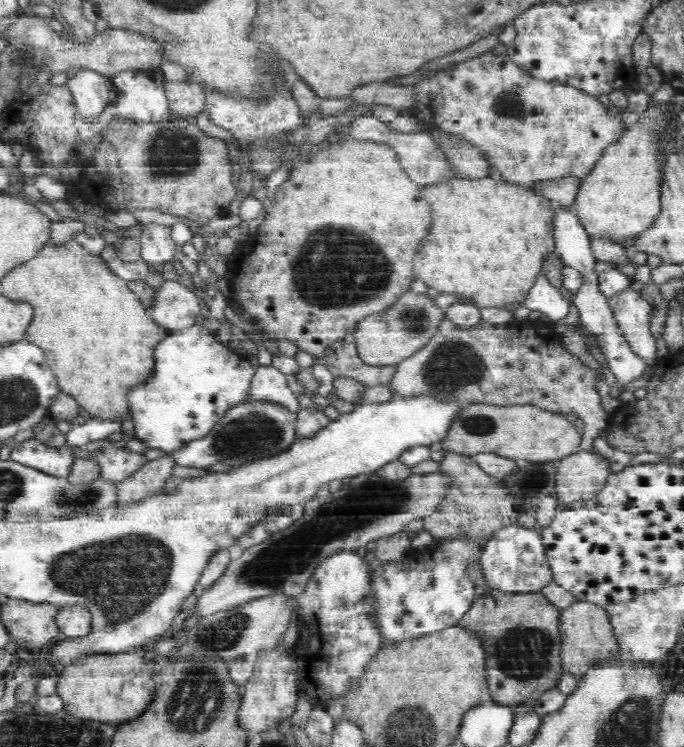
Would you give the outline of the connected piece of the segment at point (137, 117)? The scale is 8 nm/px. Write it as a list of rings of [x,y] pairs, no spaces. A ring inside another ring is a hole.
[[[151,70],[142,72],[125,71],[116,74],[110,78],[110,80],[113,84],[113,98],[110,100],[109,105],[97,117],[81,119],[76,124],[80,136],[80,146],[82,146],[86,140],[90,140],[92,136],[105,131],[107,124],[114,117],[124,117],[141,123],[164,123],[165,120],[173,117],[169,110],[164,85],[158,78],[154,80]]]

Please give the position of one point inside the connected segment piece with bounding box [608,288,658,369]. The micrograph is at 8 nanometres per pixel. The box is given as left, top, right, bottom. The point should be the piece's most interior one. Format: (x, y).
(631, 309)

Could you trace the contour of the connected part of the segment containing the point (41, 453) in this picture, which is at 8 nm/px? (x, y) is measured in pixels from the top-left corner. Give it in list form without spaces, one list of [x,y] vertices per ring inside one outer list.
[[[31,438],[12,446],[10,458],[18,464],[31,465],[32,468],[62,477],[67,476],[77,460],[73,459],[70,447],[75,446],[66,442],[60,448],[52,448]]]

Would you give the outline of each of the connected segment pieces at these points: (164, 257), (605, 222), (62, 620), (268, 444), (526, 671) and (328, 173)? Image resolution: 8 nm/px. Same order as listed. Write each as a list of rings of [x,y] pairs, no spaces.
[[[157,223],[142,224],[141,260],[150,266],[176,260],[178,245],[170,237],[171,227]]]
[[[650,110],[639,119],[640,124],[636,128],[626,130],[620,140],[605,148],[594,168],[583,177],[572,205],[589,238],[603,237],[604,240],[622,243],[648,230],[660,212],[666,154],[662,166],[662,156],[656,146],[656,132],[666,130],[668,124],[660,124],[658,116],[650,114]]]
[[[82,605],[60,606],[55,616],[59,632],[68,639],[83,638],[91,634],[93,618]]]
[[[268,401],[241,402],[228,411],[206,436],[188,442],[180,450],[171,451],[170,455],[180,466],[207,469],[214,464],[224,464],[232,468],[233,465],[240,465],[240,460],[273,456],[288,448],[297,439],[296,421],[297,414],[281,404]]]
[[[493,590],[491,593],[496,598],[497,607],[489,611],[483,596],[476,597],[461,617],[460,626],[486,640],[486,678],[490,684],[491,701],[533,705],[543,692],[557,688],[564,674],[559,635],[561,609],[540,591],[508,593]]]
[[[352,139],[347,140],[346,143],[333,144],[331,147],[320,149],[315,155],[299,158],[287,181],[277,188],[271,204],[265,208],[264,221],[255,232],[254,246],[248,248],[254,252],[246,254],[246,256],[250,256],[250,262],[238,262],[240,268],[230,266],[224,276],[227,282],[238,282],[238,284],[230,284],[230,286],[236,290],[238,302],[240,302],[240,308],[244,310],[244,314],[262,324],[262,332],[268,334],[268,339],[288,340],[293,342],[299,351],[320,358],[329,345],[343,340],[347,334],[353,334],[357,324],[366,316],[386,310],[390,304],[394,305],[396,300],[399,300],[400,295],[411,291],[411,284],[417,278],[413,272],[414,254],[419,251],[420,242],[428,234],[430,222],[432,222],[432,210],[420,198],[420,190],[421,186],[416,184],[402,168],[397,152],[384,143]]]

